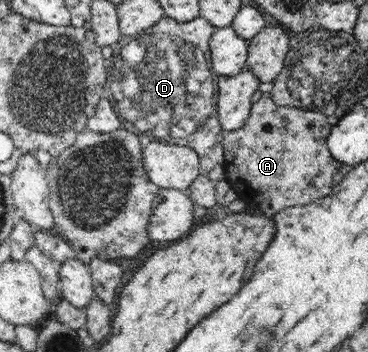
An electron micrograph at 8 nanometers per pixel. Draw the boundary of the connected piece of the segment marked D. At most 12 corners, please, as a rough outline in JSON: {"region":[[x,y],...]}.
{"region":[[164,16],[123,35],[104,99],[142,144],[225,160],[216,27]]}

